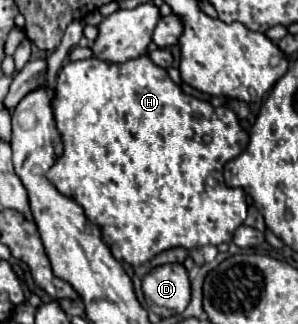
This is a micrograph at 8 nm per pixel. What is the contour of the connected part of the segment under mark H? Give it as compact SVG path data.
M148 55L130 59L126 63L108 63L108 61L98 59L98 57L64 63L60 73L58 73L58 79L56 79L52 111L54 111L56 129L62 135L64 153L52 165L52 169L48 171L46 177L52 181L52 185L62 195L72 197L76 203L80 203L86 217L92 223L96 223L100 229L104 229L102 239L112 249L112 255L118 261L124 261L130 265L142 265L142 263L150 261L154 255L158 255L166 249L174 249L174 247L184 247L184 249L196 249L196 247L204 247L204 245L218 247L220 243L230 243L234 237L234 231L244 223L244 219L246 219L246 195L238 195L238 191L226 187L224 177L222 177L222 169L230 159L236 159L246 149L248 135L240 129L236 115L228 107L212 107L206 101L200 101L200 99L194 99L194 97L182 93L182 89L170 79L168 71L158 67Z

